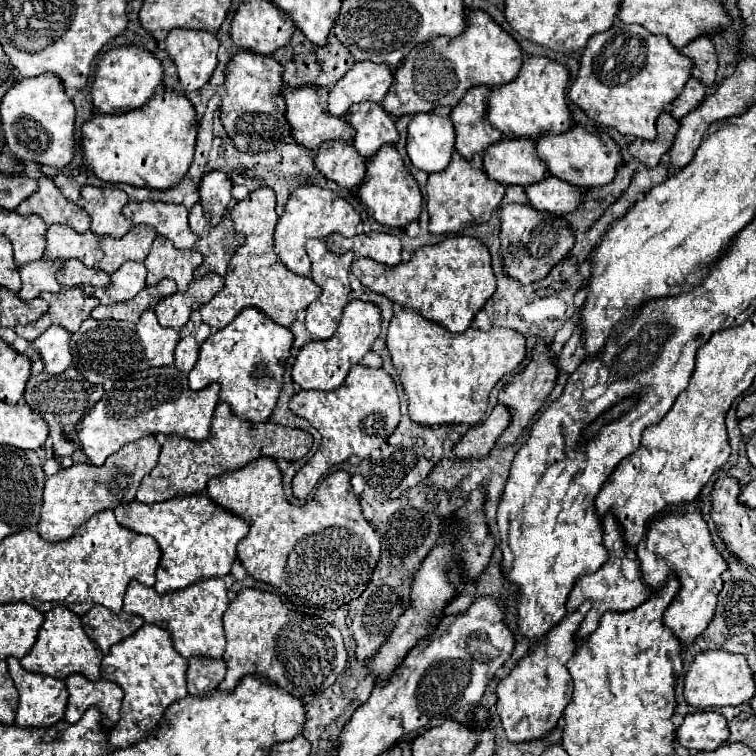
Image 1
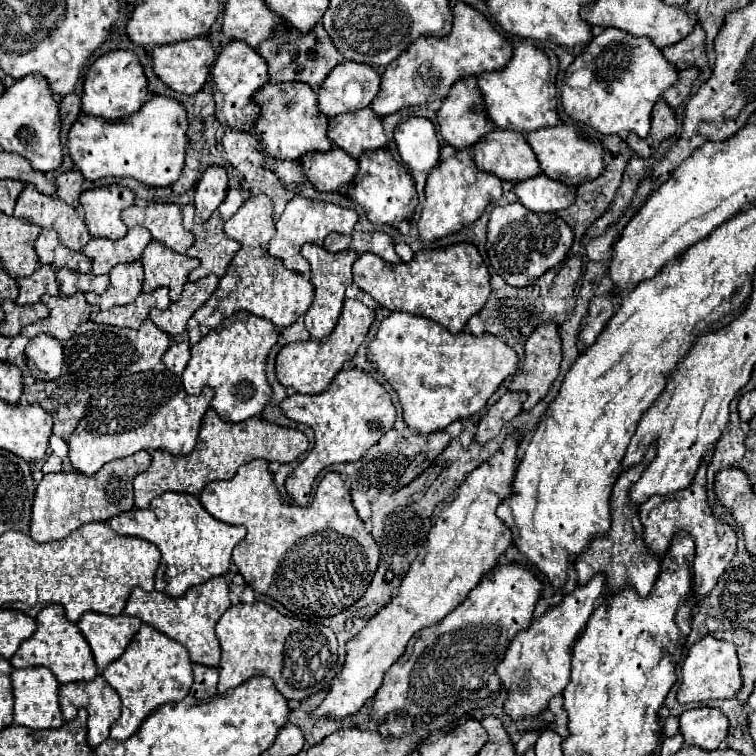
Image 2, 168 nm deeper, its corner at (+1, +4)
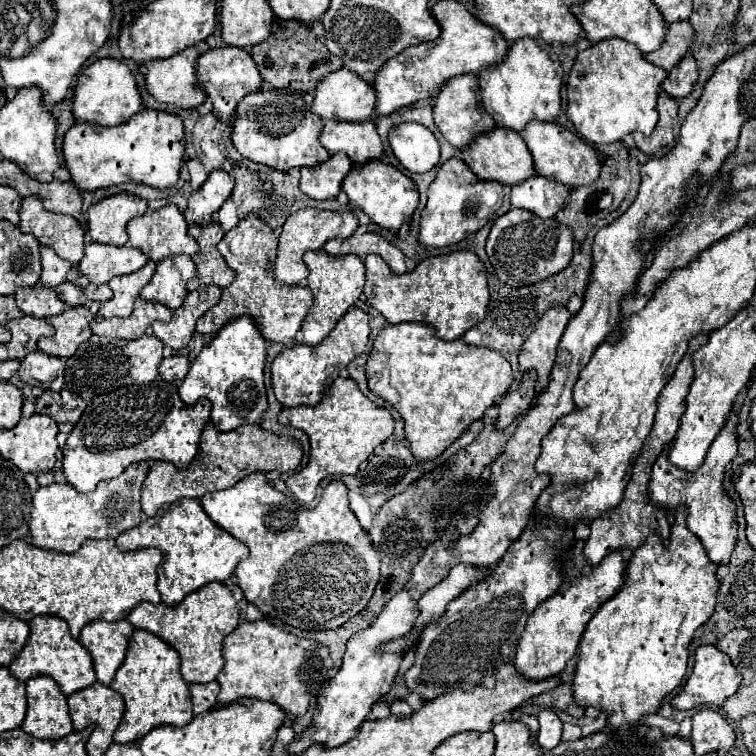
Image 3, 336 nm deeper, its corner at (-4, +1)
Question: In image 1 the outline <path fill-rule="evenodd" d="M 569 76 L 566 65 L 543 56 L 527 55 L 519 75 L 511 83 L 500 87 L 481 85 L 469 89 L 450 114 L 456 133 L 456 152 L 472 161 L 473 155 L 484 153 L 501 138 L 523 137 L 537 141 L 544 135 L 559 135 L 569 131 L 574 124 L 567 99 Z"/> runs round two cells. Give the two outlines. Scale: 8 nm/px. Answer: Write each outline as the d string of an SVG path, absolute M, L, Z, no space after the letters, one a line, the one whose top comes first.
M527 55L515 80L492 88L491 97L488 99L488 122L506 140L523 137L537 141L544 135L566 133L574 124L567 99L569 76L566 65L543 56Z
M487 86L473 87L451 110L450 119L456 133L455 149L468 161L473 160L473 155L484 153L502 138L502 133L487 120L491 93L492 88Z

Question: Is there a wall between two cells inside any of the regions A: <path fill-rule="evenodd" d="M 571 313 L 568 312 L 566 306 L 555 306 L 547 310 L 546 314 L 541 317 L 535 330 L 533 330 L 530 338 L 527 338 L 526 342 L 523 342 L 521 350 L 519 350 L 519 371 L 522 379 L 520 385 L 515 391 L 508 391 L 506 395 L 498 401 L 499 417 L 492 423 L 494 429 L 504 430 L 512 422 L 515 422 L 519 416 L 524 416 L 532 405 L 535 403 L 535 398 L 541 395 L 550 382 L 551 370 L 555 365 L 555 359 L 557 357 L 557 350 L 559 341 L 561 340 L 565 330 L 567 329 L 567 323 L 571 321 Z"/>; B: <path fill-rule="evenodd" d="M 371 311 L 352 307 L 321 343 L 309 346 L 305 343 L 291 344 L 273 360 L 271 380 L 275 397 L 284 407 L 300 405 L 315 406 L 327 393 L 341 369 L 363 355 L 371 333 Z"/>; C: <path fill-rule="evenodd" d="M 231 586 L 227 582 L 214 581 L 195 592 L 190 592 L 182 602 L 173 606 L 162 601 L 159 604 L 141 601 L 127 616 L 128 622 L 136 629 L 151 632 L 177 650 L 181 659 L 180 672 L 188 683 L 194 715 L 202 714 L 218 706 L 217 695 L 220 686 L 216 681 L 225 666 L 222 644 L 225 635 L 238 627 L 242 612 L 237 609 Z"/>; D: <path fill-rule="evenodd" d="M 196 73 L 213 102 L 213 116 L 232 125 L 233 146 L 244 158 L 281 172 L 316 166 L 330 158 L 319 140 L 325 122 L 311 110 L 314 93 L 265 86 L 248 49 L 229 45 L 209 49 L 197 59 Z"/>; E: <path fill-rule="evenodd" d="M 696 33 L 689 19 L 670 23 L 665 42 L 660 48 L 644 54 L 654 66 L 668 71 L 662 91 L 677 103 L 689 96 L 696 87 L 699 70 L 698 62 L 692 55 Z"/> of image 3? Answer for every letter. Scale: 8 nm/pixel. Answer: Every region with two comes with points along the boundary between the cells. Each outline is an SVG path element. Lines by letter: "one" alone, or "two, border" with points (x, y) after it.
A: two, border (523, 375), (530, 370), (535, 372), (534, 392), (537, 395)
B: one
C: two, border (215, 681), (201, 683), (188, 683)
D: two, border (264, 85), (257, 91), (248, 93), (235, 106), (235, 118), (232, 125)
E: two, border (691, 54), (688, 53), (668, 71)

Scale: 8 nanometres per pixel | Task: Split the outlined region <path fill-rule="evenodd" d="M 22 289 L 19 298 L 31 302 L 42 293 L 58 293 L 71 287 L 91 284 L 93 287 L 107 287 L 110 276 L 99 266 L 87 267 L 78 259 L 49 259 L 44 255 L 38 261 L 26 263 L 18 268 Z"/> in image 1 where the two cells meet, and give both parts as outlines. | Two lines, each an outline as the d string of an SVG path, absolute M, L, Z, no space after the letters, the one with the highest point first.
M44 255L38 261L26 263L18 268L22 289L18 291L19 298L24 302L31 302L42 293L58 293L62 290L57 281L56 273L63 267L62 259L49 259Z
M66 259L63 267L56 273L61 288L82 287L91 284L93 287L107 287L110 276L99 266L87 267L78 259Z

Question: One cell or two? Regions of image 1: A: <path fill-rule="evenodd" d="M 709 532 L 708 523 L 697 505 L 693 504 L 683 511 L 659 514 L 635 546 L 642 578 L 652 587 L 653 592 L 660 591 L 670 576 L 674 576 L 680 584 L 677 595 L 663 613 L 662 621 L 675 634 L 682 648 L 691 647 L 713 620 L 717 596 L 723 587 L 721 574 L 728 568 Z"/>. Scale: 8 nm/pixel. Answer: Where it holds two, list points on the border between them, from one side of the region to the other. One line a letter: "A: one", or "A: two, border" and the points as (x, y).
A: one

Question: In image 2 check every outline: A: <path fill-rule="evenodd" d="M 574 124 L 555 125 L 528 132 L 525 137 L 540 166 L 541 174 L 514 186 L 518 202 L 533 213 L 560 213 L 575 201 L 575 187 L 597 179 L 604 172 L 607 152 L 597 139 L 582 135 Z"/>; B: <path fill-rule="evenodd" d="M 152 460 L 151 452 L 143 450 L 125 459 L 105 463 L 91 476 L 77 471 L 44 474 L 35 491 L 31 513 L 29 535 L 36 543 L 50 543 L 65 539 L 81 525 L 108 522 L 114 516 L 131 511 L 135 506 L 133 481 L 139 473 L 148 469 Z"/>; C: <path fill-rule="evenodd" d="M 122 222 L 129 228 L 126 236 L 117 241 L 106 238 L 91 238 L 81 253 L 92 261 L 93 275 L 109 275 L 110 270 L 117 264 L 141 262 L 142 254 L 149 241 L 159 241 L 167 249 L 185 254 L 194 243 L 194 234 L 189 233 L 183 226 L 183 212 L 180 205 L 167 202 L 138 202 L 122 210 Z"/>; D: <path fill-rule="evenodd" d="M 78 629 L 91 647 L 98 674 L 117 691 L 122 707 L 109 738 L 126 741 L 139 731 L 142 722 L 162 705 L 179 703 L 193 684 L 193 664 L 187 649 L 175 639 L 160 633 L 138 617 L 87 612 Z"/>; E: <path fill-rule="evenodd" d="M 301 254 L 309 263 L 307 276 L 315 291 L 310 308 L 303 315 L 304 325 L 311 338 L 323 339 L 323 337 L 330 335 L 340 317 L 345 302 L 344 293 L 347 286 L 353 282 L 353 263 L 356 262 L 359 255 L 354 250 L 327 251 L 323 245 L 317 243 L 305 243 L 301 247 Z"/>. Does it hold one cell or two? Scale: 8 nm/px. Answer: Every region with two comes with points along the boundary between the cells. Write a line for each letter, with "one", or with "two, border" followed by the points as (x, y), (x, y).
A: two, border (541, 174), (558, 181), (574, 187)
B: one
C: two, border (129, 228), (134, 225), (140, 225), (153, 239)
D: two, border (142, 624), (131, 637), (123, 653), (112, 661), (101, 674)
E: one

